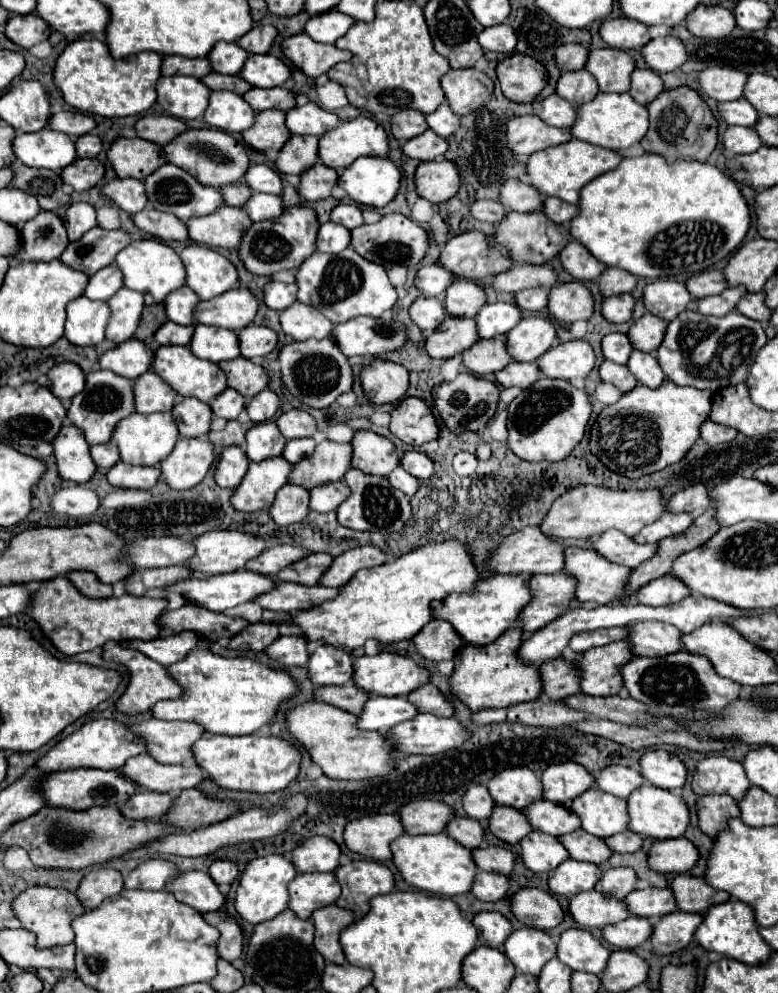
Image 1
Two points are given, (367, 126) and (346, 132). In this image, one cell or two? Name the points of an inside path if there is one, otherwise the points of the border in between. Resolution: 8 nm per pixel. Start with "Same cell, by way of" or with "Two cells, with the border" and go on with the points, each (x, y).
Same cell, by way of (356, 128)

